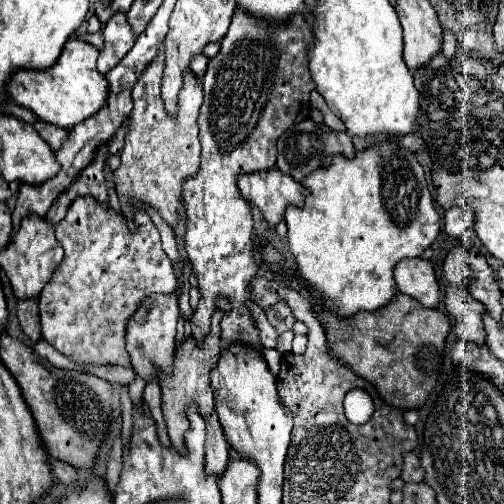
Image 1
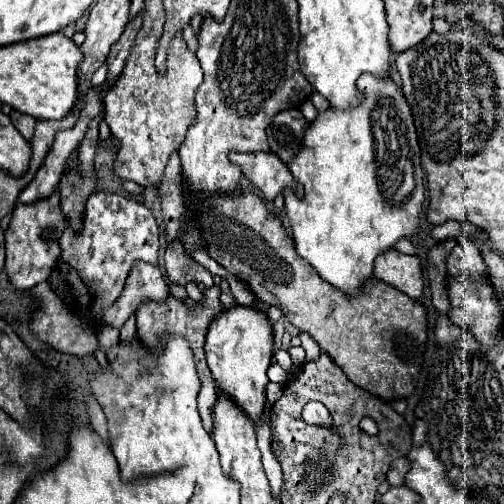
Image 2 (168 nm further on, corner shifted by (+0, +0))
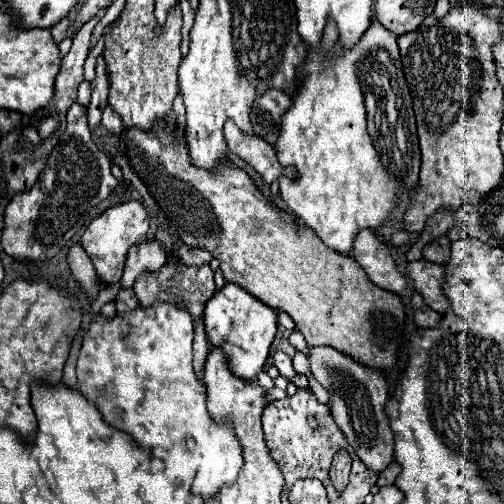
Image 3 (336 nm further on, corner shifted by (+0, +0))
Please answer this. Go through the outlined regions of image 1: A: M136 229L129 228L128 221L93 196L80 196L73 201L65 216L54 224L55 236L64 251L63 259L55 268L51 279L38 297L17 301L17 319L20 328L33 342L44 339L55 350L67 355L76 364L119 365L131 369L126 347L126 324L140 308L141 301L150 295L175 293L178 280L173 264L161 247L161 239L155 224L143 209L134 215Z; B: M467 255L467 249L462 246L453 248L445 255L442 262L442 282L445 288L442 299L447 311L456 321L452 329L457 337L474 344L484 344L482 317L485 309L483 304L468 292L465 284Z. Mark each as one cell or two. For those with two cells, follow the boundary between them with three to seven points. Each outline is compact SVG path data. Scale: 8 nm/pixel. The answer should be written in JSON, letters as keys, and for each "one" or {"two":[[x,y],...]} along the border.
{"A":{"two":[[38,296],[37,306],[42,338]]},"B":"one"}

